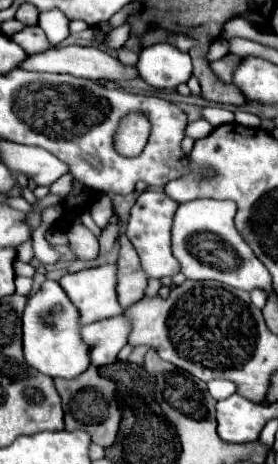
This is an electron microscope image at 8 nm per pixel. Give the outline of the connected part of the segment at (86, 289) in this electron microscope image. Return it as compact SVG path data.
M117 263L65 273L59 283L81 311L81 323L93 323L123 313L117 301Z

